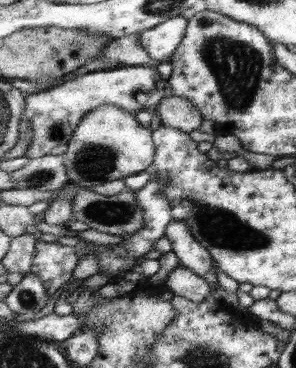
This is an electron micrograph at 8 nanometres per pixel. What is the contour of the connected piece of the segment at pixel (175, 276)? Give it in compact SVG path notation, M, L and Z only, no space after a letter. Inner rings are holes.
M178 267L170 272L163 283L176 296L190 301L204 301L211 294L211 285L193 271Z

